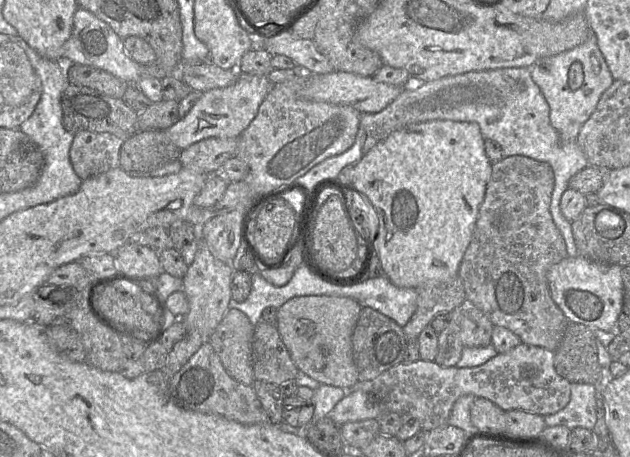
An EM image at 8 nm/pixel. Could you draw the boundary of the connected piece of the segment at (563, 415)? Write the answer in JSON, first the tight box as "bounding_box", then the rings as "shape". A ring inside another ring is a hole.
{"bounding_box":[545,383,597,430],"shape":[[[571,383],[569,403],[560,411],[545,415],[547,426],[563,425],[570,430],[583,427],[593,430],[597,421],[595,387],[586,383]]]}

